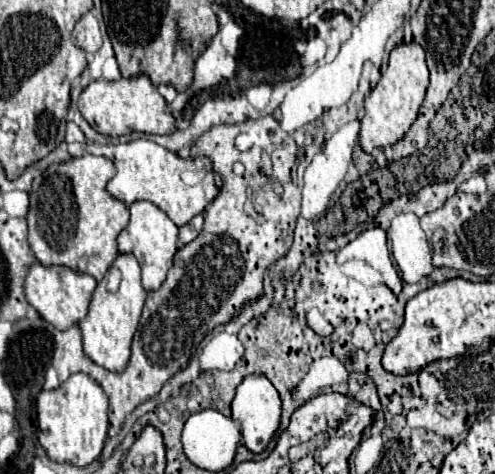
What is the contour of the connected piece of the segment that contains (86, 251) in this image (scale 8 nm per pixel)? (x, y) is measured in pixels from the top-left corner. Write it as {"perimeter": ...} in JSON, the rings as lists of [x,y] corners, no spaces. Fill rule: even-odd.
{"perimeter":[[[84,156],[72,158],[64,164],[52,164],[44,174],[36,176],[30,190],[30,210],[28,210],[28,244],[36,260],[42,266],[66,266],[78,274],[90,274],[94,278],[104,278],[110,262],[118,256],[116,238],[130,222],[128,206],[106,192],[108,180],[114,176],[114,164],[108,158]]]}

